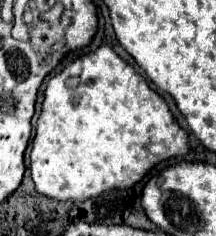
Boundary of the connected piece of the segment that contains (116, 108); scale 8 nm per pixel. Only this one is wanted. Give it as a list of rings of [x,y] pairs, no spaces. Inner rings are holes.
[[[102,45],[100,49],[74,59],[60,73],[50,75],[30,153],[30,169],[40,195],[58,201],[86,201],[110,189],[130,189],[160,161],[186,155],[188,151],[188,135],[174,121],[168,103],[152,91],[142,75],[124,59]]]

